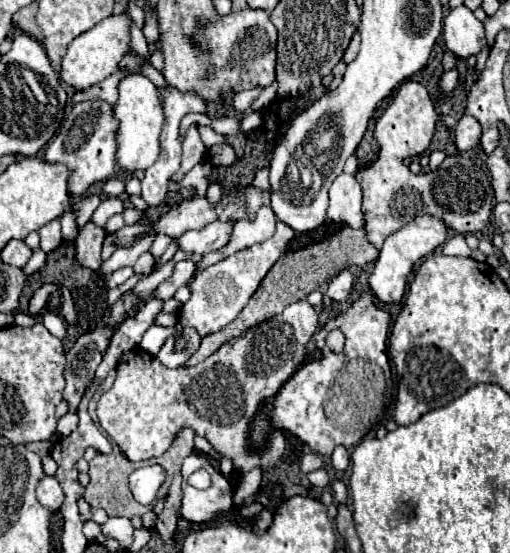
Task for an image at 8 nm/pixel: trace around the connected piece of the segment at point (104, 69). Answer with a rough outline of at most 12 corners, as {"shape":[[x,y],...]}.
{"shape":[[108,16],[68,46],[60,78],[88,90],[118,70],[130,18]]}

